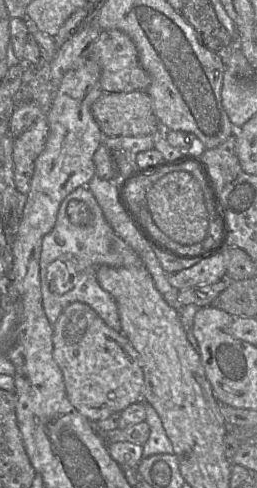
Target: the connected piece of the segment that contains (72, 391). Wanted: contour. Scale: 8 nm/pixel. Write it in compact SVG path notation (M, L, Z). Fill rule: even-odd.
M73 302L53 325L53 358L62 372L72 406L91 423L120 413L142 400L143 370L137 351L122 332L107 326L87 304Z

